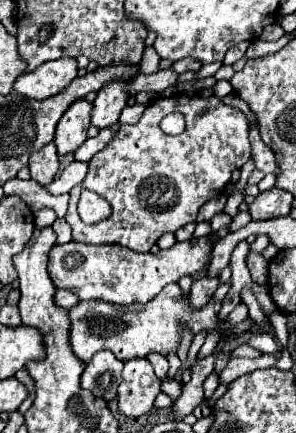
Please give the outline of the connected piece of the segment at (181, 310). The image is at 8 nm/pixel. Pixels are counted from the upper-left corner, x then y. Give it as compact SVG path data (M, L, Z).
M176 283L164 287L152 301L148 301L146 305L112 305L108 301L80 301L76 307L72 307L68 311L70 317L70 347L72 353L88 363L92 359L94 353L108 349L112 351L120 361L128 361L134 357L146 357L150 351L156 351L167 357L171 352L177 353L178 350L178 323L184 323L186 327L192 329L192 333L198 333L202 329L212 331L216 327L222 329L222 333L244 333L250 329L248 323L240 323L234 327L228 327L228 323L220 325L218 323L218 311L220 311L220 303L214 303L210 299L210 303L200 309L194 311L188 307L188 297L182 297L182 291Z

